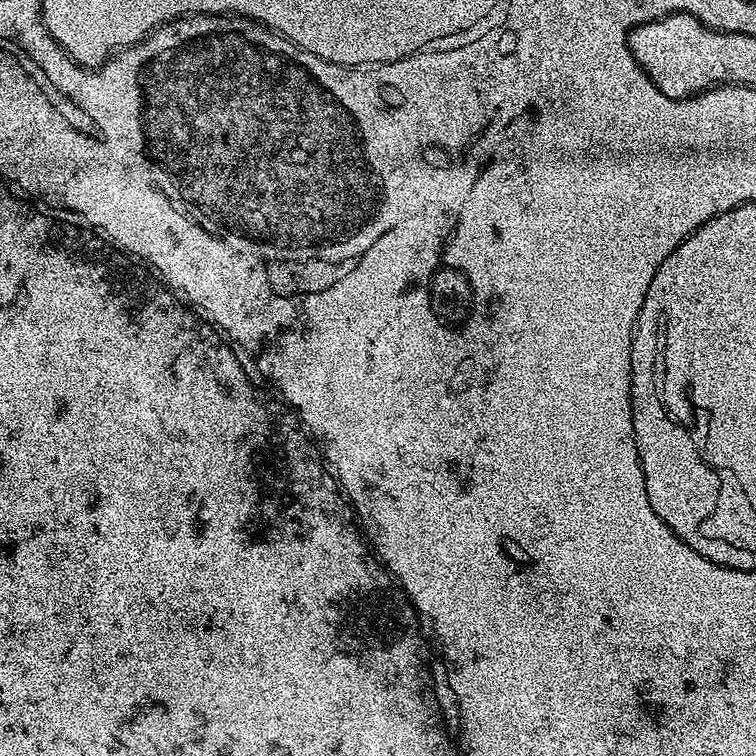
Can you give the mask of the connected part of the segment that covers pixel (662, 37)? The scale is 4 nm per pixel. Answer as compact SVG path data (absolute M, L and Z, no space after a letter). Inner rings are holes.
M675 12L669 16L663 16L661 20L651 20L640 24L630 32L632 37L632 48L635 48L636 56L639 56L640 63L649 70L654 70L656 83L669 97L679 101L684 84L680 81L680 68L676 64L693 64L700 68L696 72L696 88L714 88L724 84L726 66L722 62L712 62L712 56L718 46L712 44L712 36L704 36L704 44L696 44L698 38L702 38L703 23L685 12Z

